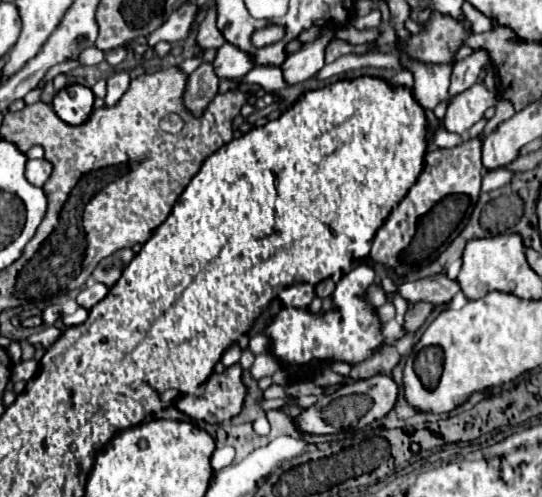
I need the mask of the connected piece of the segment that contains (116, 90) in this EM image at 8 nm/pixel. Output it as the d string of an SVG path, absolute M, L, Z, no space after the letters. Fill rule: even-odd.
M115 72L113 76L107 78L107 96L105 96L105 104L113 106L119 102L119 98L125 94L125 90L129 88L129 74L127 72Z

